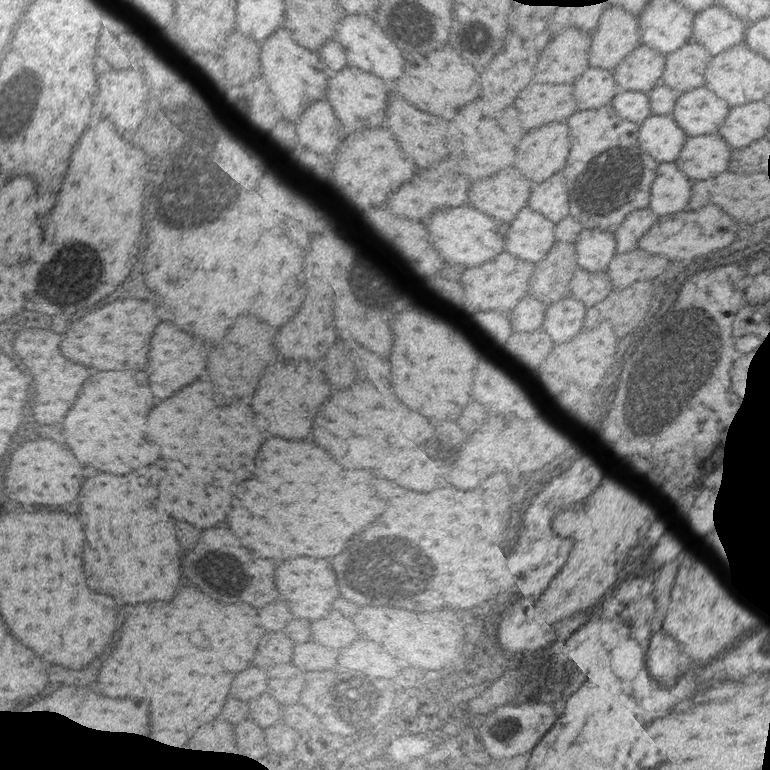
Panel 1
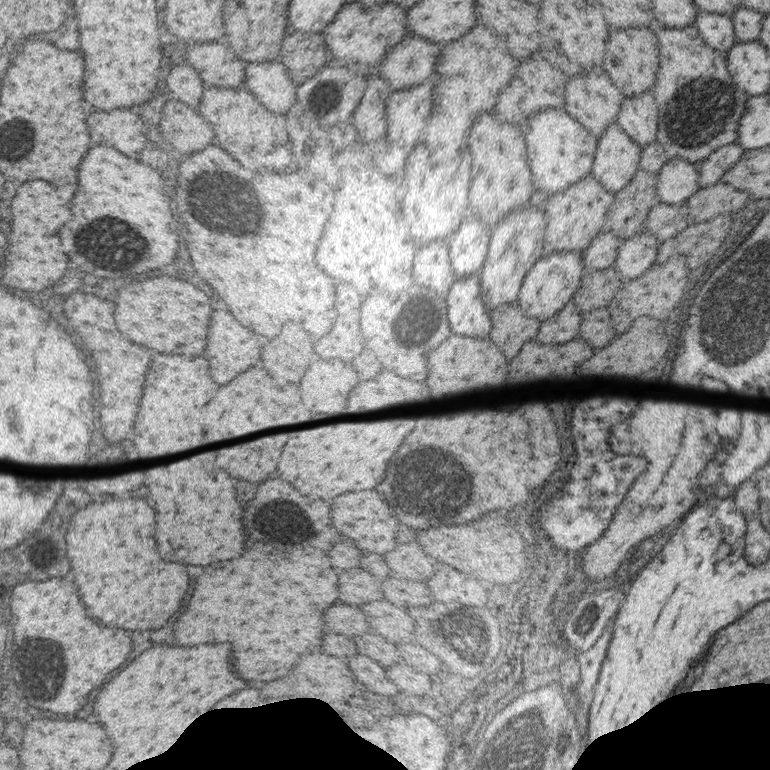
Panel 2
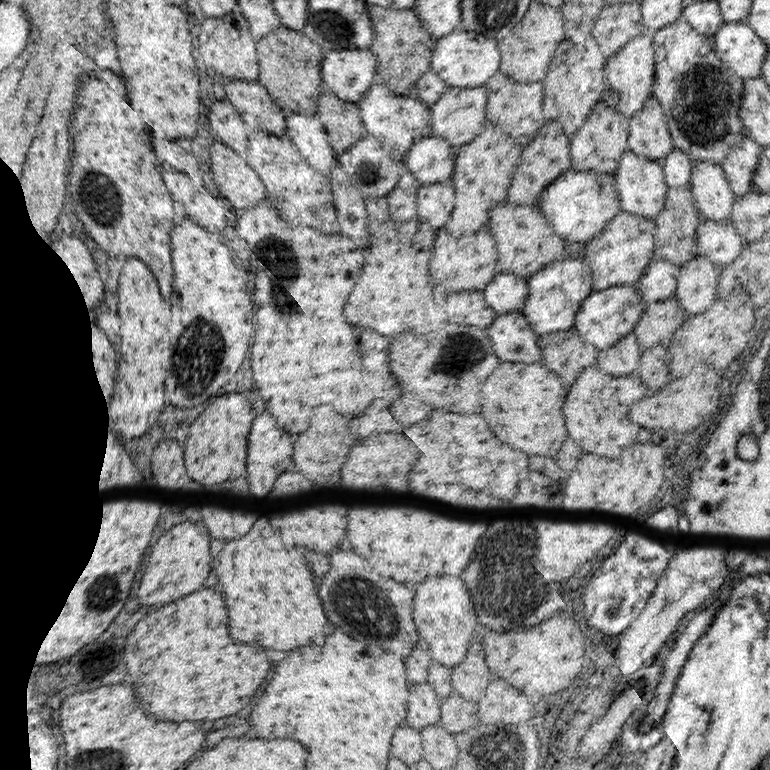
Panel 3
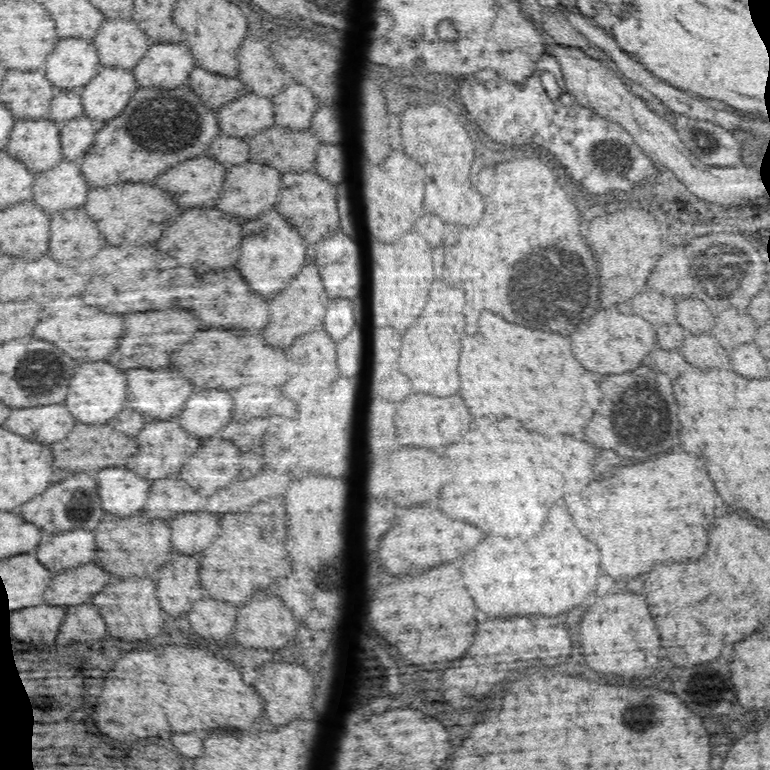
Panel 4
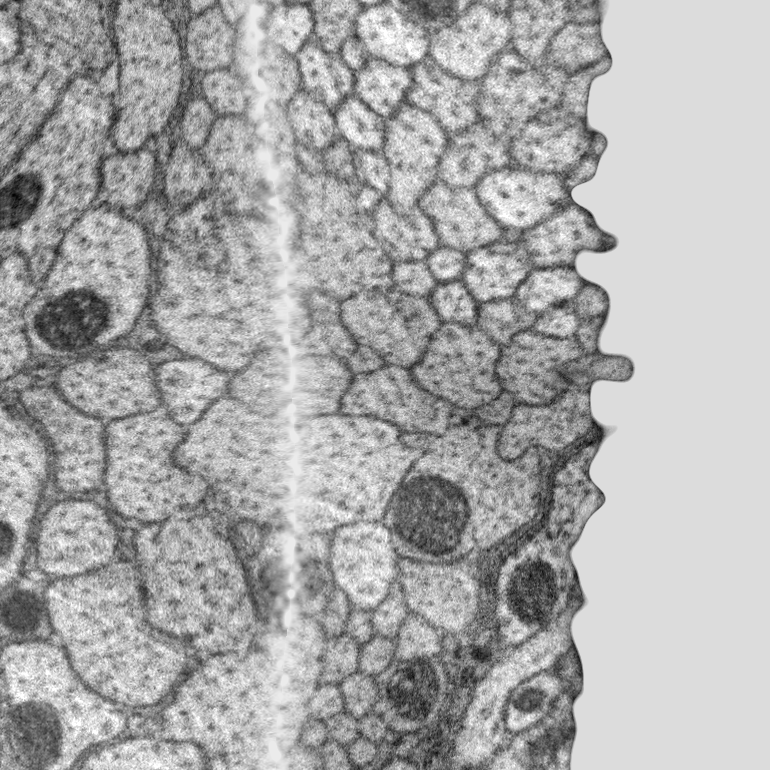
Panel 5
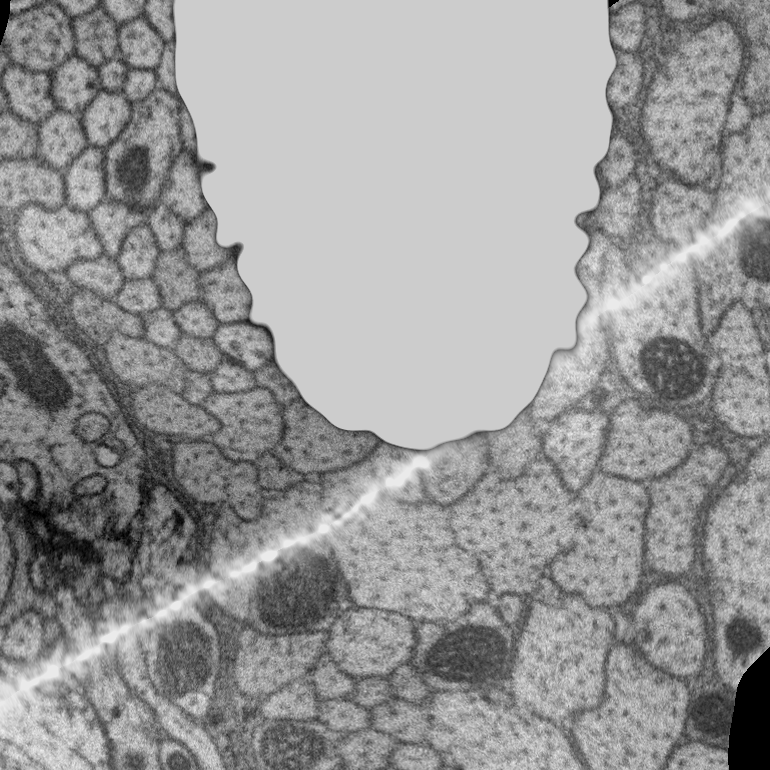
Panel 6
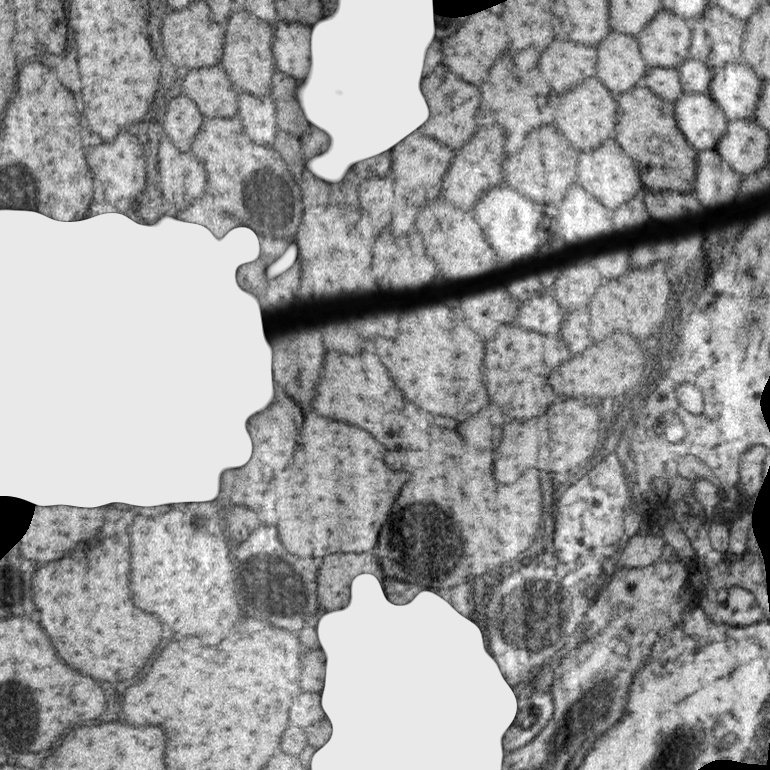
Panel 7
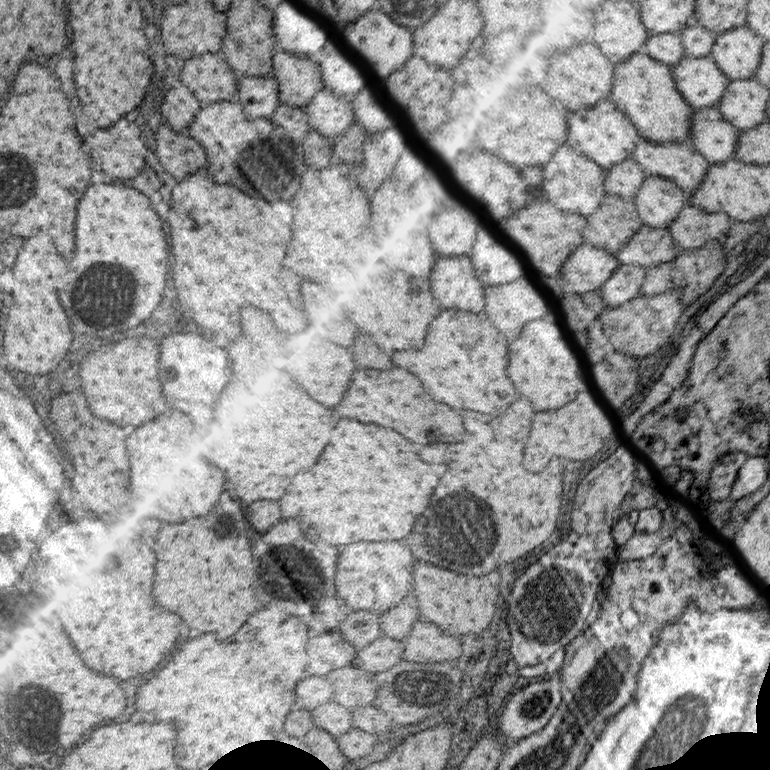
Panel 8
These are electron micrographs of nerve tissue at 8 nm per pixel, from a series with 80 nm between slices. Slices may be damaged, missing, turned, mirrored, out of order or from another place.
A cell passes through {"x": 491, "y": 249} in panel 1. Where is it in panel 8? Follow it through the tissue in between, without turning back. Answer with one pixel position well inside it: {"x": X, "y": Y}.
{"x": 491, "y": 192}

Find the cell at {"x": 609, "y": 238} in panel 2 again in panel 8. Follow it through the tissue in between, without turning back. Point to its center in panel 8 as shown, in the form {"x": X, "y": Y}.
{"x": 588, "y": 269}

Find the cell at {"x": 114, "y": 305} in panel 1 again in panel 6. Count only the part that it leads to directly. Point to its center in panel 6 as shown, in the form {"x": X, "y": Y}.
{"x": 641, "y": 444}

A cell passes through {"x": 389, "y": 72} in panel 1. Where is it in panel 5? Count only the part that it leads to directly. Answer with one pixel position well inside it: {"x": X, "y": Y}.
{"x": 390, "y": 36}

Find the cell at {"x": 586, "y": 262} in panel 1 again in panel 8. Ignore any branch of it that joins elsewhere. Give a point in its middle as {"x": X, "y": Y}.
{"x": 661, "y": 202}

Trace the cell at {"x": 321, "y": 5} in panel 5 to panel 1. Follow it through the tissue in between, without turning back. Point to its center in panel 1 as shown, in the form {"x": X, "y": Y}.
{"x": 313, "y": 9}

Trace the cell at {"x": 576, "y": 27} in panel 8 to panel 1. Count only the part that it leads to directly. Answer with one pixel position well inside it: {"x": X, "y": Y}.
{"x": 541, "y": 104}

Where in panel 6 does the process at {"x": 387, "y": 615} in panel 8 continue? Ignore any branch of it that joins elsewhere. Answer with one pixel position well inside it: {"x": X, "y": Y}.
{"x": 331, "y": 685}

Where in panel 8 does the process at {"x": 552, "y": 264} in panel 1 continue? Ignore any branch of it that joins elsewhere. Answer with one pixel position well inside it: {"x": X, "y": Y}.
{"x": 613, "y": 226}

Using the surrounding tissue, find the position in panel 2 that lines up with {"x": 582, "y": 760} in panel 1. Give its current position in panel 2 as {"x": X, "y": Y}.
{"x": 658, "y": 628}

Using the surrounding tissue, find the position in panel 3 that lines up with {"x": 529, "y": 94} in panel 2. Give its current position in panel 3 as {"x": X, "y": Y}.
{"x": 544, "y": 175}

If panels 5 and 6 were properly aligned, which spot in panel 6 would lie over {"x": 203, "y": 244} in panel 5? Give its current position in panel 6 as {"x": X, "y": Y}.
{"x": 587, "y": 277}

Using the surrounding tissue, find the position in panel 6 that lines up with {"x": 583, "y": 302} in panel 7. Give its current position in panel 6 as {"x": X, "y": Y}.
{"x": 197, "y": 363}

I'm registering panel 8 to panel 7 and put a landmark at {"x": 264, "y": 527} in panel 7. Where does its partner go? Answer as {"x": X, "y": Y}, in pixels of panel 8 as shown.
{"x": 289, "y": 521}

